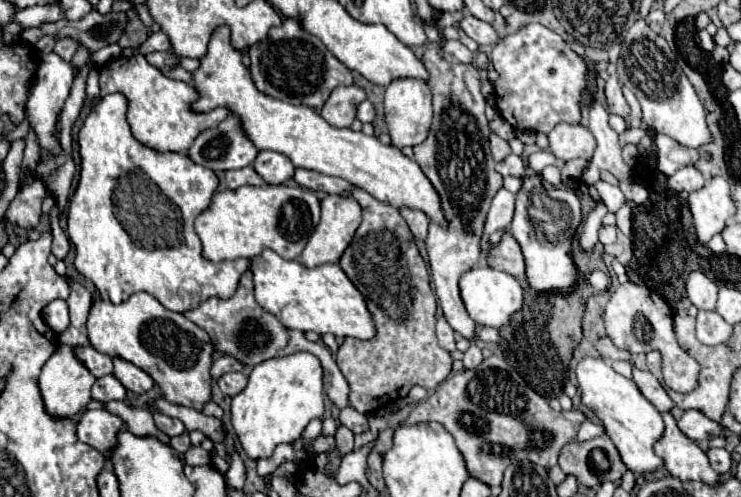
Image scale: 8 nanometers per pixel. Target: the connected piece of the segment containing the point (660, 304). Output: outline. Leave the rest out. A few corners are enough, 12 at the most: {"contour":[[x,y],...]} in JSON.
{"contour":[[621,284],[603,312],[613,344],[663,356],[675,392],[697,388],[699,364],[679,346],[669,304]]}

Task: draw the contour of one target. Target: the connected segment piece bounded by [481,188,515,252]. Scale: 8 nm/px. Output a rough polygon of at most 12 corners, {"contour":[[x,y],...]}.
{"contour":[[501,188],[489,208],[481,252],[489,236],[513,220],[515,196]]}

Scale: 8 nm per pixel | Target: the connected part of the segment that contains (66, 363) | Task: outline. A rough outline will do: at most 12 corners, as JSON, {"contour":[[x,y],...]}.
{"contour":[[59,346],[39,388],[47,412],[75,416],[91,400],[93,374]]}

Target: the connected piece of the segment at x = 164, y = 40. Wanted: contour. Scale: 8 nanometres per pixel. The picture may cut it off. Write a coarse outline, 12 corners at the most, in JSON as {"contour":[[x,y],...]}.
{"contour":[[155,32],[143,44],[143,54],[169,50],[171,42],[165,32]]}

